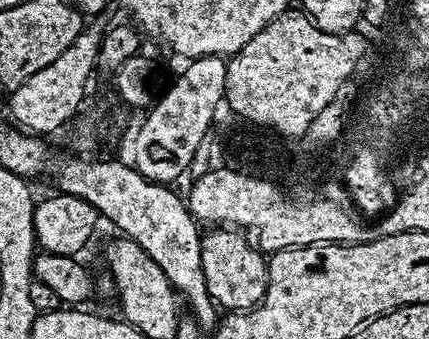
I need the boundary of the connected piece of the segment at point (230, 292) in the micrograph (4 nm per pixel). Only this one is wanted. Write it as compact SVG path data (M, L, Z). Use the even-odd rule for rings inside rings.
M214 226L209 230L211 232L207 231L202 237L204 282L208 286L208 294L222 310L245 312L248 308L255 308L266 293L267 257L233 227Z

